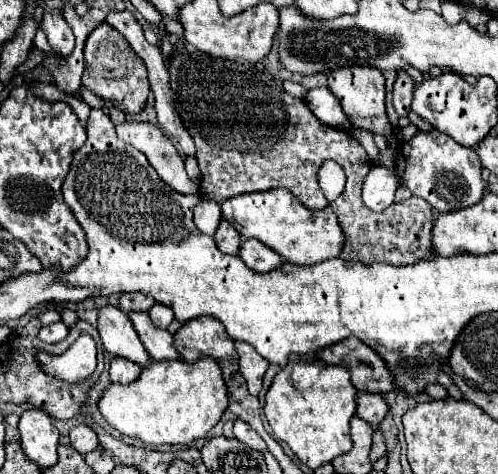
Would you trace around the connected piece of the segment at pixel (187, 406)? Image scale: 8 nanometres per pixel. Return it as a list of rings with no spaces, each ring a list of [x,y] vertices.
[[[203,357],[197,359],[195,363],[187,363],[183,359],[151,363],[141,371],[139,379],[135,379],[133,383],[129,385],[111,383],[103,391],[103,397],[99,401],[99,411],[109,421],[109,425],[123,435],[137,437],[149,445],[187,445],[191,441],[203,439],[219,423],[227,405],[229,397],[227,397],[227,385],[221,375],[221,367],[219,363],[215,363],[215,359]]]

